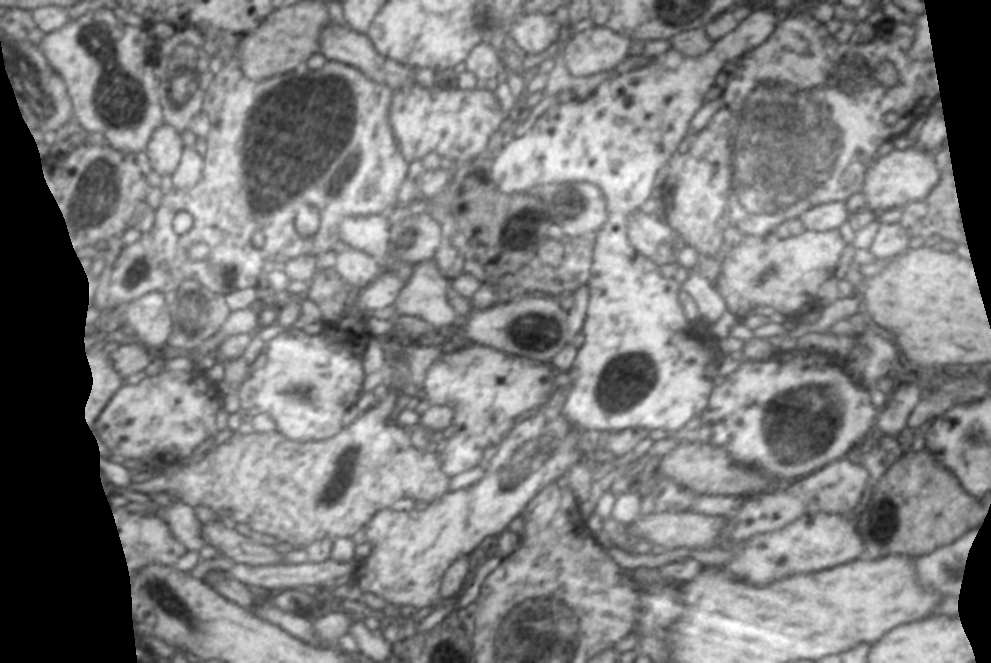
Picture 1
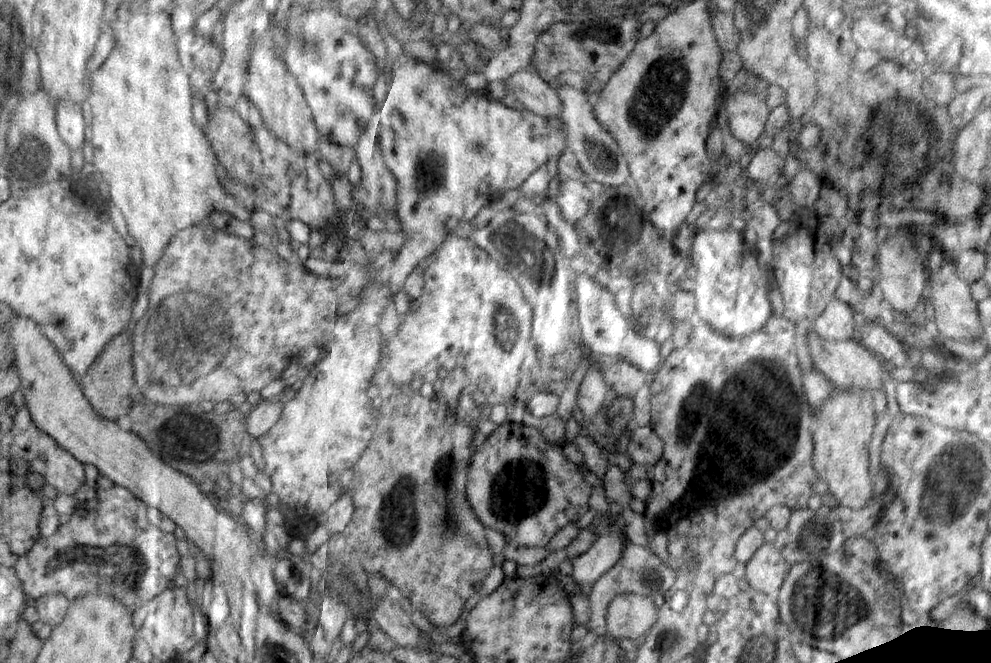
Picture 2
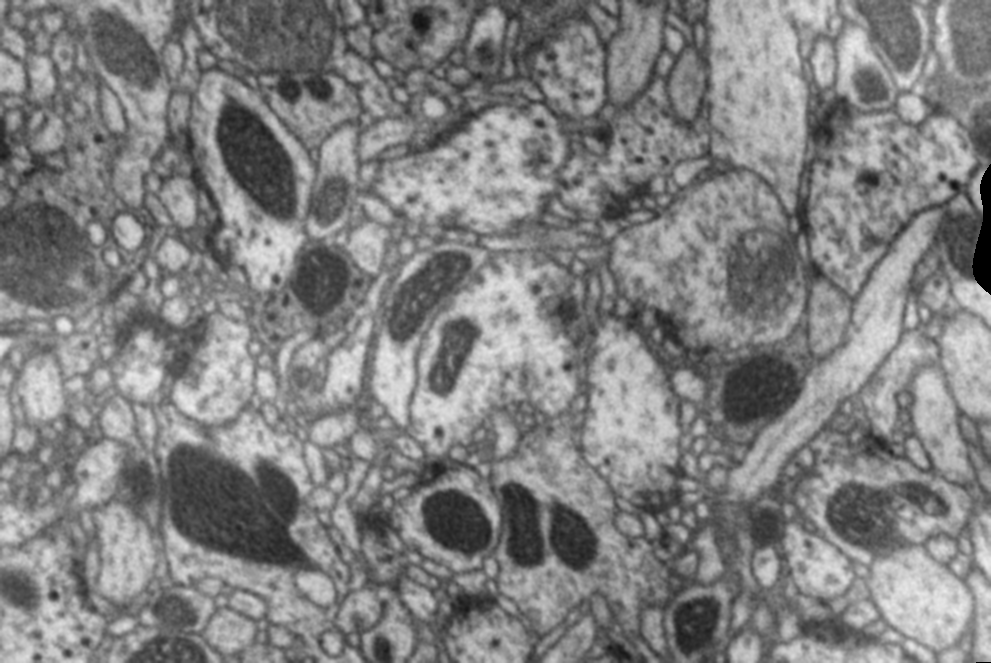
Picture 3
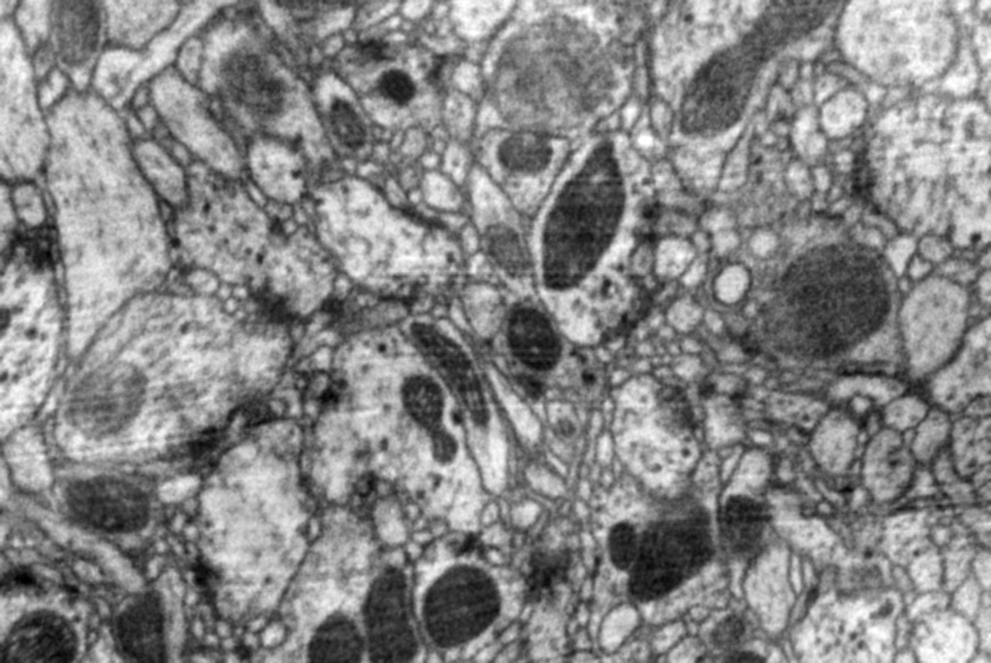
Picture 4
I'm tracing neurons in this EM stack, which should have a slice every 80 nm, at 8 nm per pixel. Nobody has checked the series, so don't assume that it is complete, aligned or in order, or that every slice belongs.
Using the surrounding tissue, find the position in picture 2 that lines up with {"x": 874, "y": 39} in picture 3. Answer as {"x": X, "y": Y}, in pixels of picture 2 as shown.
{"x": 13, "y": 122}

